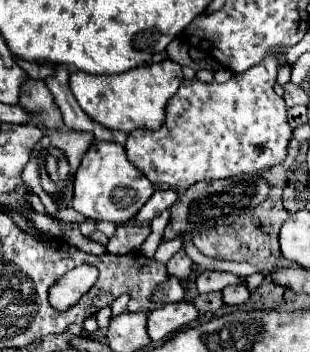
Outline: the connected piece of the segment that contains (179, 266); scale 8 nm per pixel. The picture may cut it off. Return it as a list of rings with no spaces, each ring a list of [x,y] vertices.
[[[181,249],[179,253],[175,253],[175,255],[169,259],[167,271],[169,271],[169,275],[173,275],[173,277],[185,281],[185,279],[193,273],[191,265],[193,265],[193,261],[191,261],[191,259],[187,257],[187,253]]]

